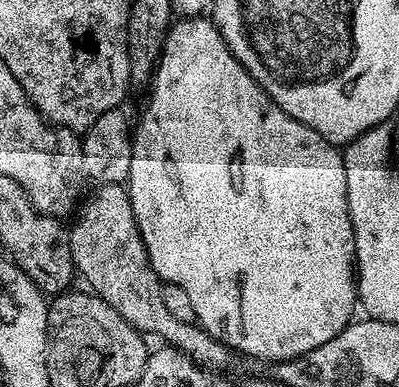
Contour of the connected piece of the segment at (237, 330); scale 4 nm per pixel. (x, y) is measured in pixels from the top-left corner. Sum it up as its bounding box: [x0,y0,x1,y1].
[126,16,358,364]

